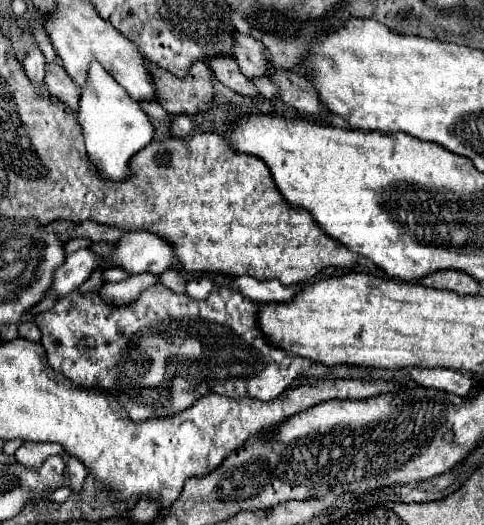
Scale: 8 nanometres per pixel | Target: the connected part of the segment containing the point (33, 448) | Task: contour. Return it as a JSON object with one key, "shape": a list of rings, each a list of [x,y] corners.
{"shape":[[[24,443],[18,451],[16,451],[16,459],[18,463],[30,467],[30,469],[38,469],[46,457],[50,455],[62,455],[62,445],[54,445],[54,443]]]}

